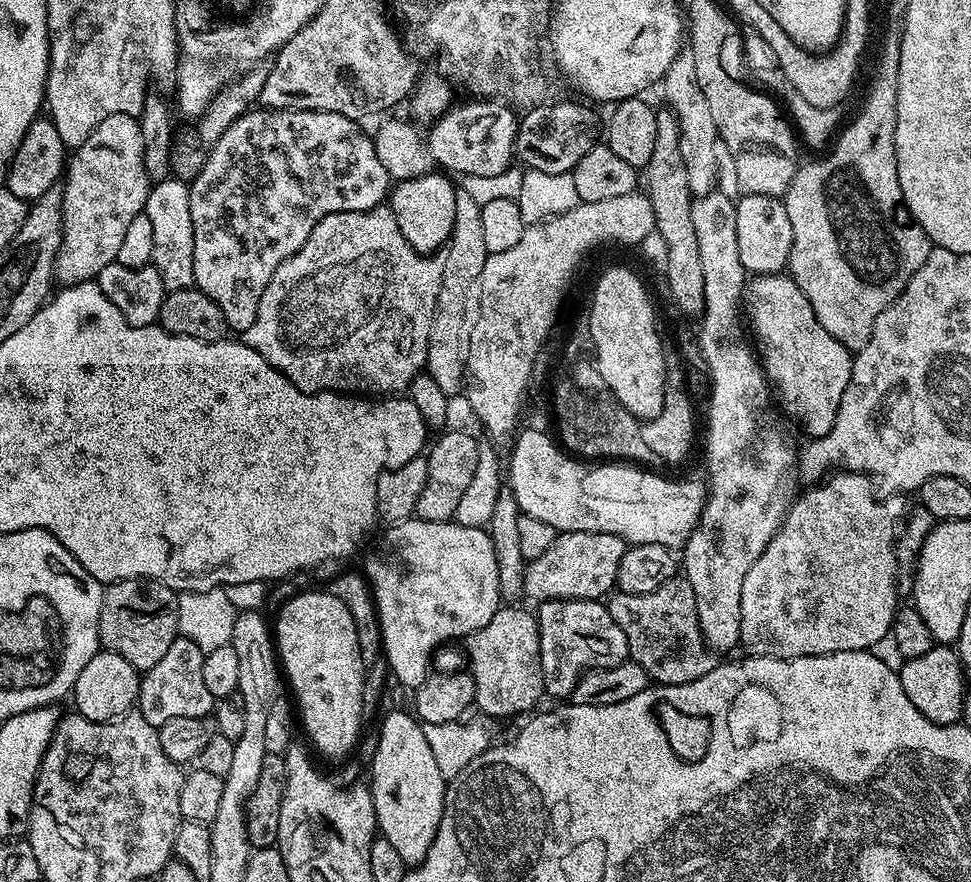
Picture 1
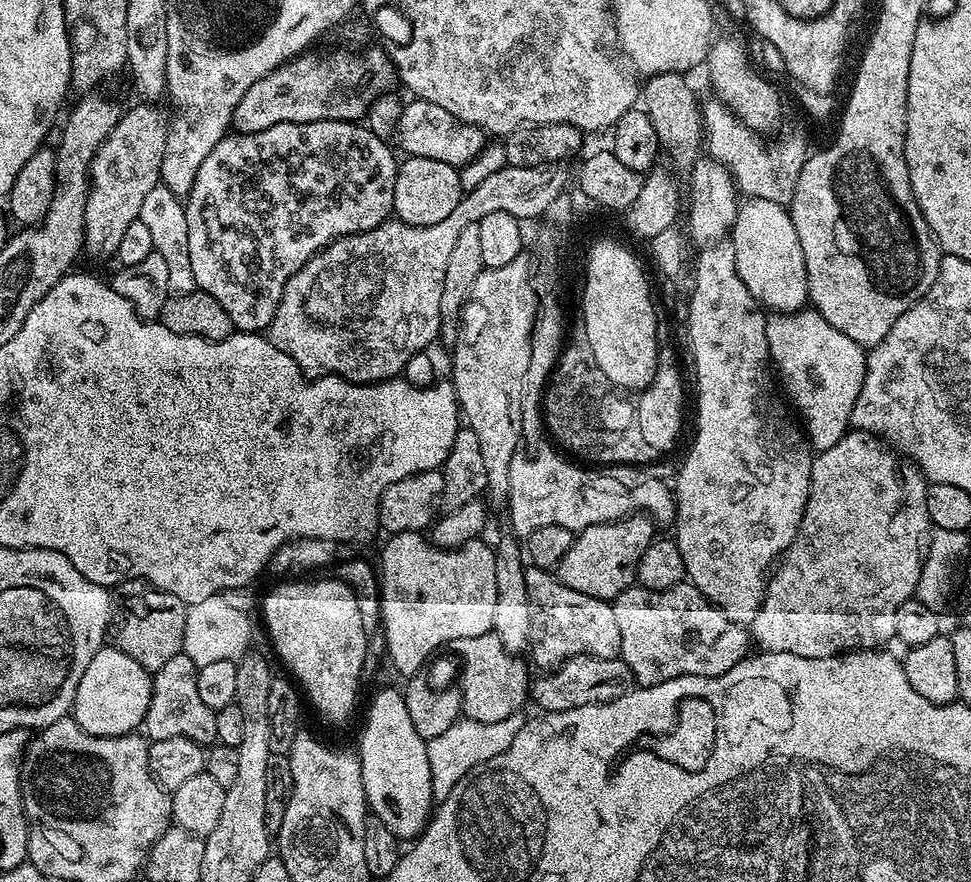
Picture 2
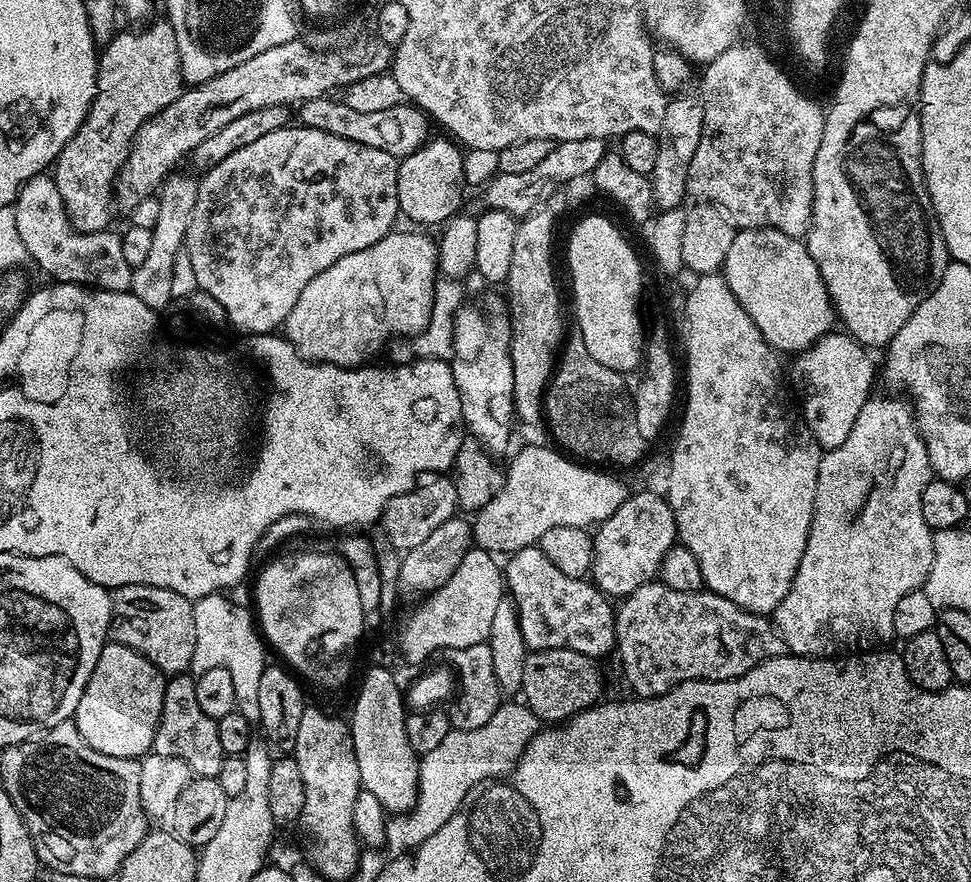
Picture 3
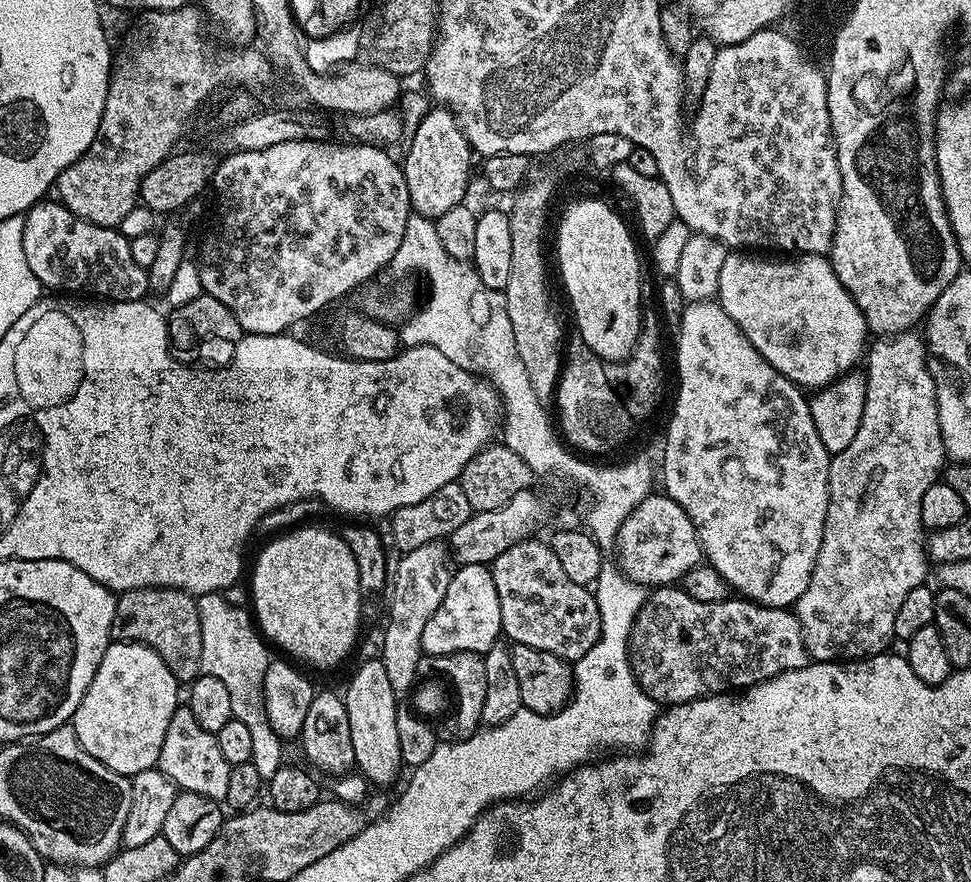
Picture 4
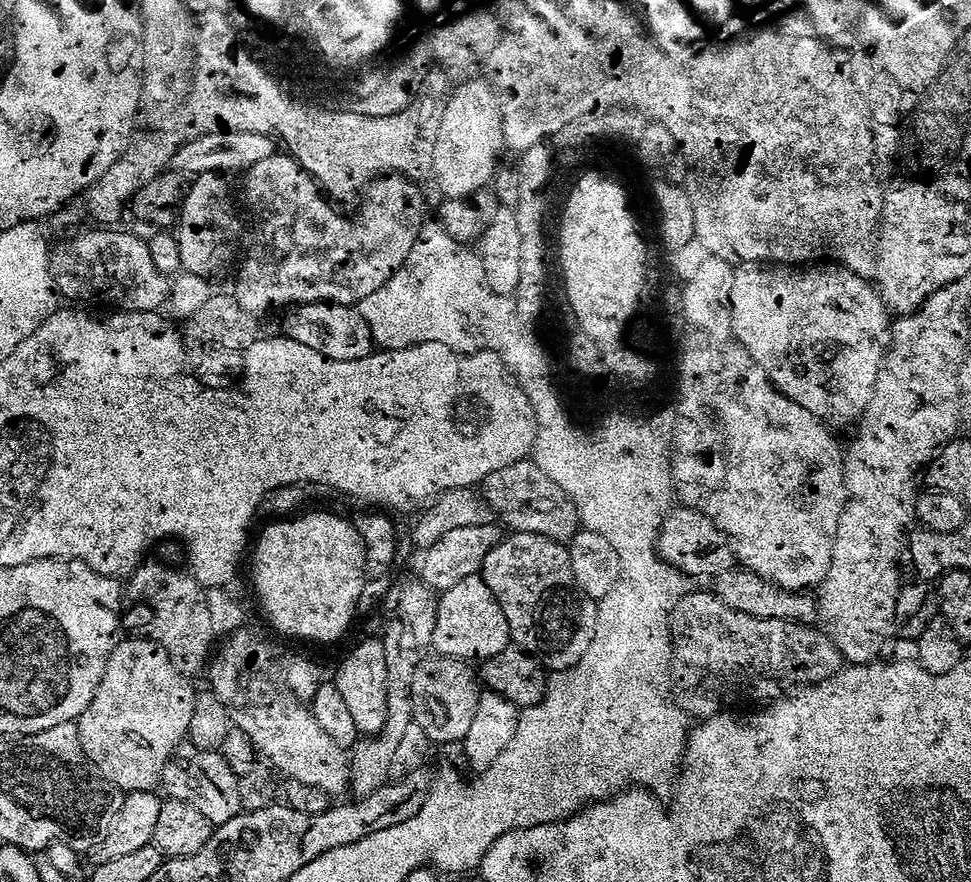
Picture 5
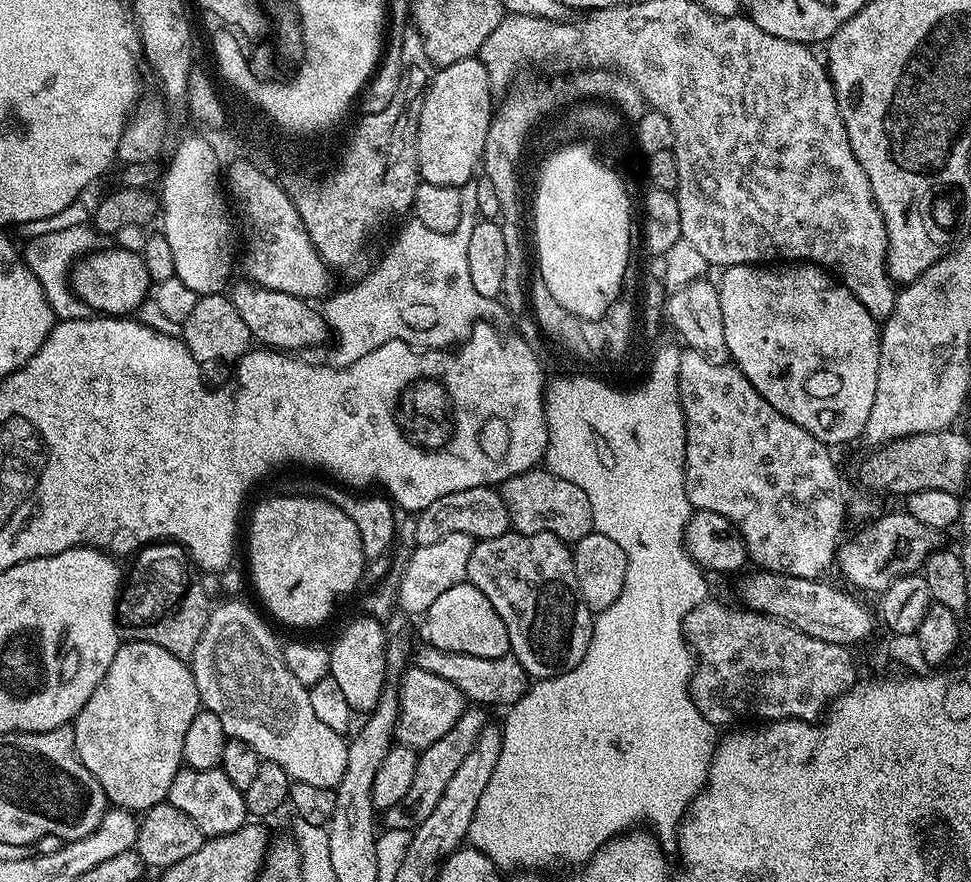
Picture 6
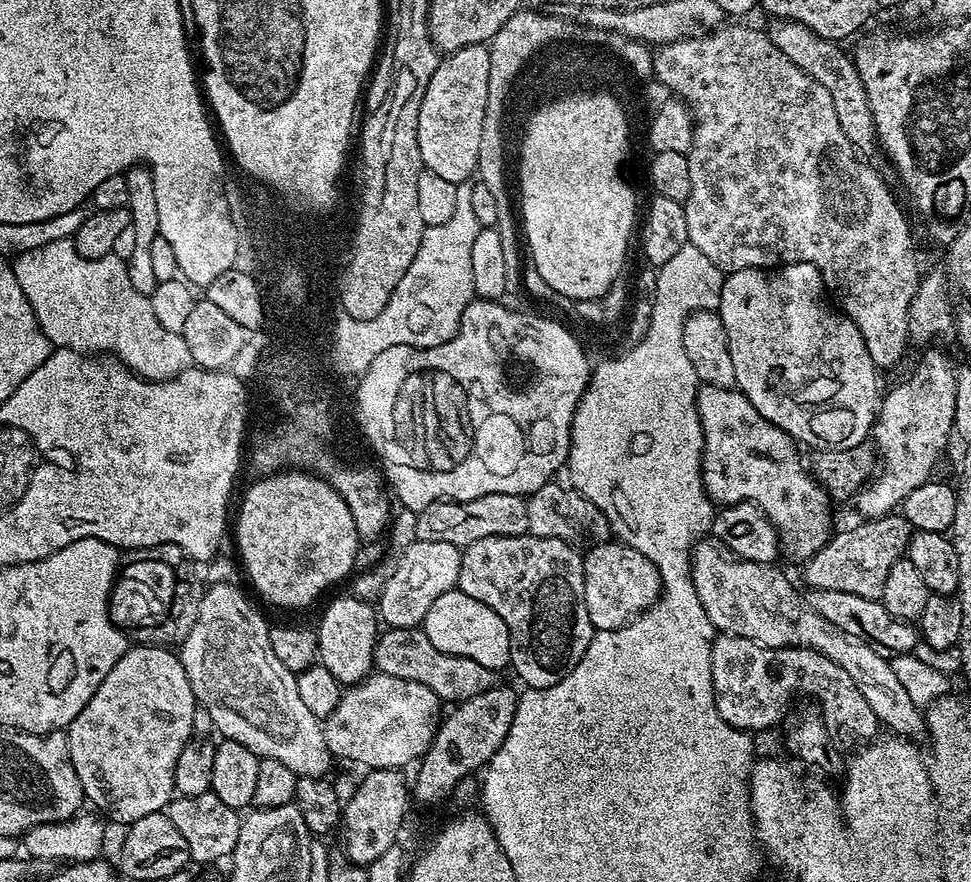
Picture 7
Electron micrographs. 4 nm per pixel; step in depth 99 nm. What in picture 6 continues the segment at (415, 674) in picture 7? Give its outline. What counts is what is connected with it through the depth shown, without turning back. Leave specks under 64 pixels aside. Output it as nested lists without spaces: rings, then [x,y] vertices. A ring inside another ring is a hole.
[[[427,642],[421,643],[420,649],[415,649],[415,667],[430,670],[430,674],[438,674],[438,678],[446,678],[446,682],[454,682],[458,690],[464,695],[465,701],[476,706],[488,704],[504,704],[511,706],[527,694],[530,687],[528,672],[518,662],[515,656],[509,654],[498,658],[474,658],[474,654],[454,654],[443,652]]]

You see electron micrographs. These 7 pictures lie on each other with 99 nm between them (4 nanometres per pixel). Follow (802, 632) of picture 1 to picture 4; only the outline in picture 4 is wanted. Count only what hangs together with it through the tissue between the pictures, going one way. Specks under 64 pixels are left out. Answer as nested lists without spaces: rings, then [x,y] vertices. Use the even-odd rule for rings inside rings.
[[[919,331],[897,332],[890,336],[873,339],[866,352],[866,364],[867,360],[868,381],[866,382],[866,402],[862,410],[862,426],[858,426],[858,434],[854,434],[854,442],[850,442],[850,446],[846,446],[846,450],[832,456],[830,502],[826,510],[822,546],[818,550],[818,558],[814,562],[810,586],[806,586],[806,594],[802,594],[802,598],[798,598],[794,605],[796,617],[804,631],[804,644],[808,648],[808,655],[816,662],[865,660],[868,656],[879,656],[880,653],[889,651],[888,643],[893,643],[894,640],[894,618],[898,618],[898,609],[901,608],[906,594],[910,594],[910,590],[925,583],[924,575],[927,574],[928,568],[930,569],[926,551],[926,529],[922,522],[922,494],[926,494],[926,490],[930,490],[930,486],[937,483],[938,477],[945,471],[946,453],[938,416],[936,379],[932,376],[932,371],[928,369],[928,345]]]

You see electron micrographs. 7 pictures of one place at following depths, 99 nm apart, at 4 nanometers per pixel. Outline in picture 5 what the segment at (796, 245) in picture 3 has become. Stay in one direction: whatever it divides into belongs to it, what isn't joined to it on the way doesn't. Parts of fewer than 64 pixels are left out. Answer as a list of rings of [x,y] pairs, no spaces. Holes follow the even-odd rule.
[[[740,262],[731,269],[727,287],[728,323],[735,343],[742,345],[750,354],[750,358],[754,358],[754,362],[758,362],[758,366],[762,366],[762,370],[766,370],[768,380],[781,394],[798,402],[798,406],[804,406],[806,410],[810,410],[810,414],[814,414],[819,420],[832,426],[844,424],[847,420],[855,421],[870,402],[870,394],[874,390],[874,382],[884,357],[884,350],[888,346],[888,329],[890,327],[889,313],[869,281],[867,279],[864,281],[858,273],[851,272],[848,268],[840,267],[844,266],[793,266],[775,262]]]

